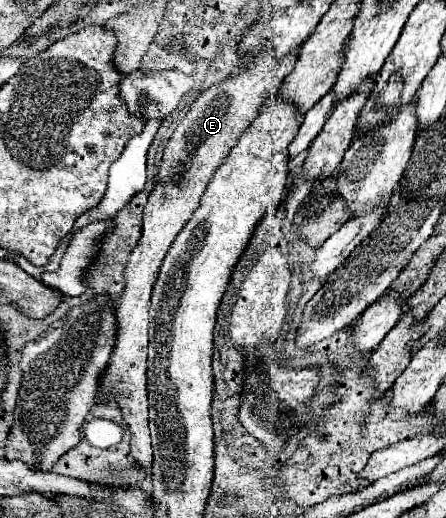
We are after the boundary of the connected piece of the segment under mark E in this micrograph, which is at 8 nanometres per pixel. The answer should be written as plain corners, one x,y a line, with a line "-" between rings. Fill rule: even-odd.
298,46
296,50
292,50
290,54
282,56
282,58
274,58
270,52
260,54
258,58
254,58
252,62
244,62
240,64
238,72
232,74
230,78
212,84
210,88
202,90
202,94
192,102
190,110
178,120
178,126
172,134
172,138
168,140
166,148
164,148
164,156
162,156
162,164
160,164
160,172
158,172
158,184
154,186
154,190
148,196
148,202
144,204
144,224
142,224
142,238
136,246
136,250
130,254
130,260
124,268
124,292
120,296
120,304
116,306
118,310
114,310
116,314
116,344
114,350
110,354
110,362
106,366
106,370
102,372
100,378
100,390
98,390
98,398
96,404
106,404
106,402
116,402
118,408
122,410
124,422
128,424
128,430
132,432
132,440
130,440
130,448
132,448
132,456
150,472
150,432
148,432
148,396
146,396
146,348
148,348
148,310
150,310
150,294
158,276
158,270
162,266
162,260
170,248
170,244
174,242
176,234
182,230
184,222
190,218
190,214
198,208
200,196
204,194
214,170
222,164
222,160
226,158
226,154
230,152
230,148
238,142
240,134
250,126
250,122
258,116
260,106
264,104
266,98
274,96
284,78
292,72
298,54
300,54

